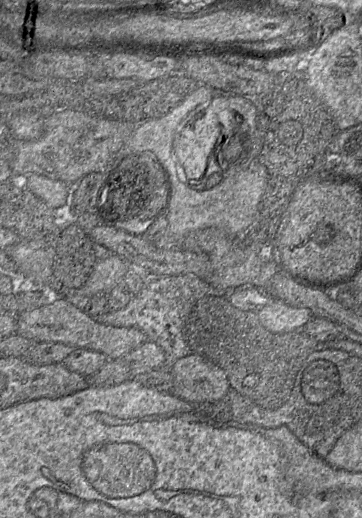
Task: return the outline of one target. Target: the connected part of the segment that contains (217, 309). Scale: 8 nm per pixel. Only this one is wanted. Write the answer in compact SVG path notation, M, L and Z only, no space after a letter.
M227 293L226 296L206 295L199 299L182 333L193 353L224 370L231 389L268 410L276 410L288 400L302 363L320 345L302 330L282 334L269 332L259 321L257 312L235 308Z

